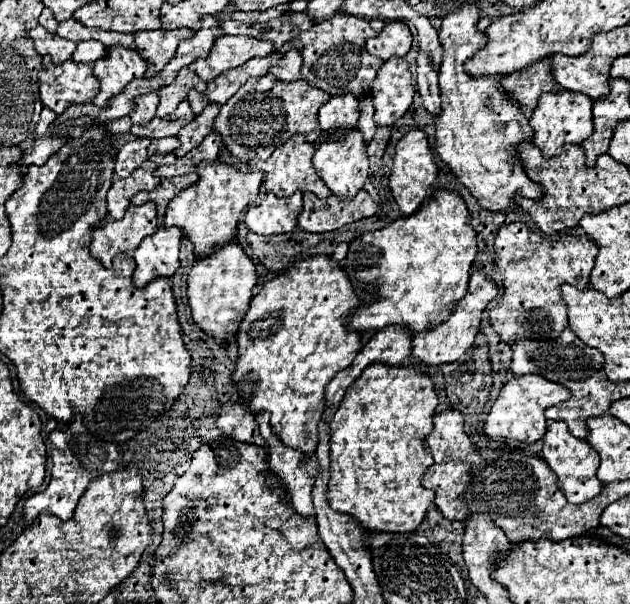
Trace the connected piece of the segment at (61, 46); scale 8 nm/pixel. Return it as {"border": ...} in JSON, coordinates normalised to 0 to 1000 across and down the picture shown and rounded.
{"border":[[[63,41],[57,48],[51,48],[44,55],[44,61],[54,65],[54,78],[63,91],[79,91],[83,94],[83,104],[92,108],[105,98],[114,94],[117,81],[121,81],[121,71],[111,68],[111,65],[102,65],[89,55],[76,55],[73,48],[67,48]]]}

